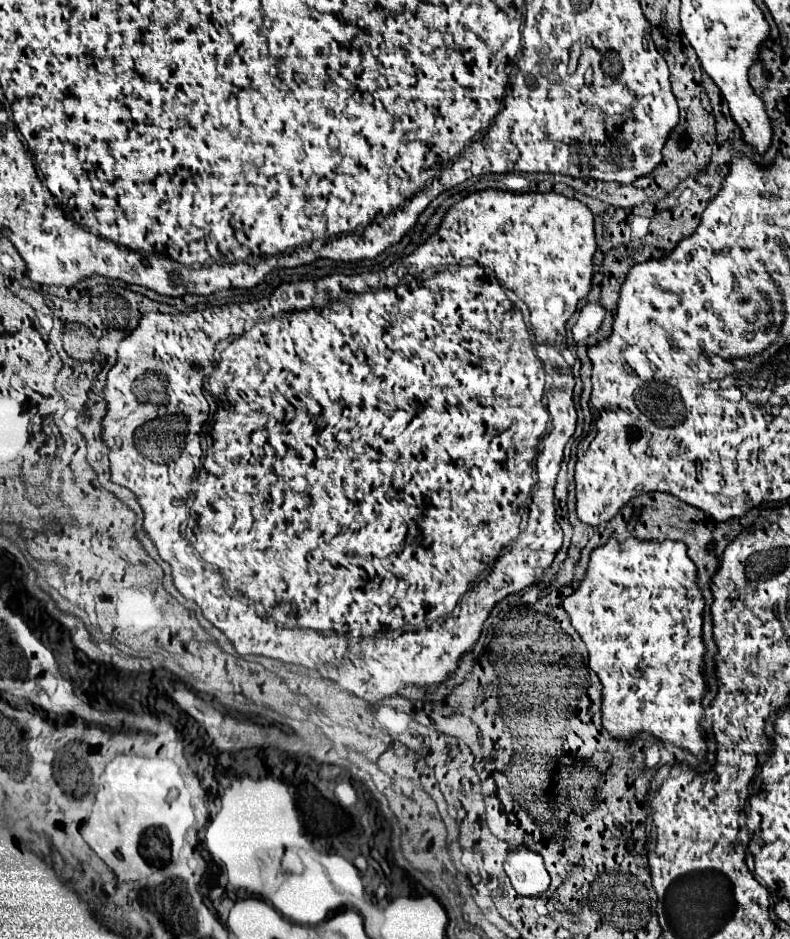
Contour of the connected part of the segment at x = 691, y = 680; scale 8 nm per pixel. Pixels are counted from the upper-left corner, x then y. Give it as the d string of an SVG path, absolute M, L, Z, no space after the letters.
M609 539L607 545L597 547L591 553L591 561L589 561L589 569L585 573L585 579L581 581L579 589L569 595L563 601L565 611L571 617L573 627L577 629L577 633L581 635L581 639L587 645L589 651L589 667L597 673L597 677L603 683L603 727L617 739L631 743L635 739L637 731L649 731L653 735L657 735L659 739L663 739L665 745L677 745L677 747L687 747L697 759L705 761L705 753L707 753L707 741L703 737L703 729L701 729L701 719L703 719L703 707L701 707L701 697L707 691L705 679L703 679L703 639L701 639L701 613L703 613L703 595L697 587L695 581L695 565L693 561L687 557L685 545L681 541L663 541L663 543L655 543L655 541L637 541L637 539L627 539L623 543L617 543L615 539Z

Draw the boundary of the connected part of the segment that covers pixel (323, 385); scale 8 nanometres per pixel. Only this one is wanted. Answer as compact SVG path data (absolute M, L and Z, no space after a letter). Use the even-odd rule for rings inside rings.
M487 189L487 191L477 191L475 195L455 203L449 207L449 211L445 213L441 225L435 229L435 233L429 237L429 243L421 243L411 255L405 255L401 261L395 261L391 265L391 269L383 269L383 271L367 271L363 269L361 273L331 273L331 275L299 275L297 269L293 267L287 267L287 269L277 269L275 273L271 273L267 277L267 281L261 281L257 283L253 289L249 289L249 293L245 291L235 291L235 301L229 301L225 305L215 305L215 307L209 307L205 311L193 311L193 313L187 313L187 315L167 315L167 313L147 313L141 317L139 325L135 331L131 331L121 343L119 343L119 349L117 349L117 363L113 365L113 369L109 371L107 375L107 385L105 385L105 401L107 401L107 413L105 413L105 419L103 419L103 429L101 429L101 439L105 441L105 445L109 447L109 467L111 467L111 481L117 483L117 485L123 485L127 487L129 491L135 493L137 497L137 503L141 505L143 509L143 531L151 537L159 557L171 565L171 577L173 577L173 585L177 587L177 591L185 597L185 599L191 599L195 601L201 611L203 611L203 617L213 625L217 627L223 637L227 637L231 643L233 643L233 651L237 655L233 657L241 657L245 661L255 661L259 665L263 665L265 669L271 667L271 661L282 661L277 663L285 663L285 665L299 665L299 667L305 667L307 671L313 671L313 677L321 677L321 679L329 679L329 683L337 683L339 687L347 689L349 693L369 701L369 703L375 703L375 701L381 701L385 697L393 697L397 695L397 691L405 685L413 685L413 687L423 687L427 689L429 693L434 693L437 687L443 683L448 677L456 672L459 661L465 653L469 653L473 649L473 645L477 643L479 635L481 635L481 627L485 623L493 607L505 599L509 594L517 593L523 590L523 587L527 585L533 585L537 583L537 569L547 569L551 563L553 563L553 557L555 553L561 549L561 537L563 537L563 531L557 523L557 511L555 511L555 495L553 495L553 487L555 487L555 481L557 481L557 473L559 473L559 467L564 458L564 448L573 435L576 424L577 424L577 409L575 409L575 403L573 403L573 387L575 387L575 379L573 379L573 371L571 367L565 363L563 355L553 355L555 345L553 343L565 343L565 323L567 319L575 313L577 309L577 303L581 299L587 297L587 293L591 291L591 277L593 277L593 253L595 253L595 231L593 231L593 213L589 211L587 205L583 205L581 201L577 199L567 199L563 195L557 195L557 193L509 193L509 191L499 191L499 189ZM513 293L523 299L531 311L531 317L529 317L529 323L535 331L535 339L537 343L543 343L539 353L541 353L541 359L545 363L545 369L539 361L539 357L535 355L535 347L533 347L533 335L529 333L527 329L527 323L525 323L525 317L523 315L517 315L517 311L513 311ZM217 347L217 355L215 355L215 363L217 363L217 371L213 371L213 351ZM213 371L207 379L207 393L211 397L211 401L217 405L217 411L213 415L213 423L209 427L209 443L205 447L205 455L203 455L201 462L201 423L205 423L205 411L209 411L209 399L205 395L205 387L203 387L203 379L207 377L207 373ZM529 507L529 523L527 523L527 529L523 533L519 533L519 523L523 519L523 513L527 511ZM513 533L519 533L519 537L513 541ZM225 591L229 591L229 595L243 595L245 601L249 601L249 607L251 611L255 613L249 613L249 615L235 615L233 621L235 623L225 623ZM459 605L459 613L457 615L451 615L453 609Z

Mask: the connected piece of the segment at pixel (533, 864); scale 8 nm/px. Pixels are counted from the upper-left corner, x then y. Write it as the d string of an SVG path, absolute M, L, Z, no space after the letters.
M527 847L513 849L507 855L503 869L519 895L541 895L549 889L549 873L541 855Z

